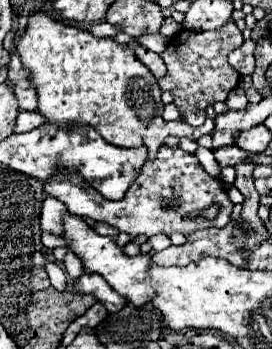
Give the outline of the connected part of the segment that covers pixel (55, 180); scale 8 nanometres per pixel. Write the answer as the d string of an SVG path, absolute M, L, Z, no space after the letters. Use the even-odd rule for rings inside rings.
M176 149L168 159L148 161L148 165L142 167L140 175L130 183L128 193L120 201L104 199L96 189L92 189L92 185L88 185L88 181L84 181L78 173L68 173L64 167L54 169L54 173L44 183L44 191L60 199L72 215L104 221L132 237L136 235L152 237L160 233L170 235L174 231L188 235L194 233L196 229L204 229L210 225L226 225L230 221L230 213L234 207L234 203L228 199L224 185L204 171L196 155L184 153L180 149ZM212 203L220 203L220 213L214 221L206 221L200 215L190 217L192 211L206 209Z

